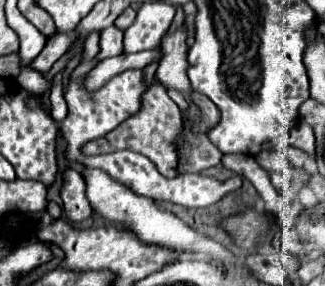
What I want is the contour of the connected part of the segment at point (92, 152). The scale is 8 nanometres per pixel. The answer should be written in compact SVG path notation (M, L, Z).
M153 84L141 100L141 108L129 116L125 122L121 122L115 130L111 130L107 136L101 136L97 140L91 140L83 146L82 151L85 156L97 156L105 152L115 152L115 150L133 150L149 160L155 162L159 172L167 178L175 176L177 168L177 146L175 138L181 130L181 110L179 106L169 98L167 90L161 84Z

